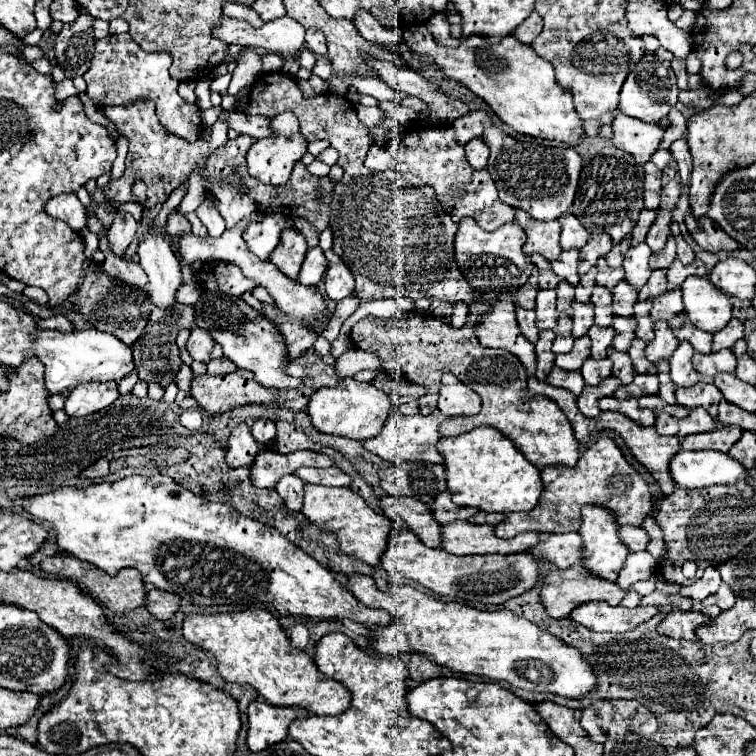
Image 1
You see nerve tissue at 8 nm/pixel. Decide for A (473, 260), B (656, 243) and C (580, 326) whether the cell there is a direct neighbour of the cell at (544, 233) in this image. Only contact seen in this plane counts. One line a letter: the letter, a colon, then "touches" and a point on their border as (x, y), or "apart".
A: touches (525, 240)
B: apart
C: apart

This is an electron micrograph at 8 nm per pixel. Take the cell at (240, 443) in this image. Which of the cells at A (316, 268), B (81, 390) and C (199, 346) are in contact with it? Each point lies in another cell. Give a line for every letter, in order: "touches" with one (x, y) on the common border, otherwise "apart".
A: apart
B: apart
C: apart

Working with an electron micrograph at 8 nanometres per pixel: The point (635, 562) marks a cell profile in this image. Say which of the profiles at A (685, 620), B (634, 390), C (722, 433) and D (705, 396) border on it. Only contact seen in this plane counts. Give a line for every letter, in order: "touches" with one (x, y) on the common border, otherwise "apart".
A: apart
B: apart
C: apart
D: apart

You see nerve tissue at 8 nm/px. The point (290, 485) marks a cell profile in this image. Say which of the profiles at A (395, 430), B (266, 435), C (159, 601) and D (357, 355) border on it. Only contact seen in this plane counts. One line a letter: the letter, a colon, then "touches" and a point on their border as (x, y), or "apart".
A: apart
B: apart
C: apart
D: apart

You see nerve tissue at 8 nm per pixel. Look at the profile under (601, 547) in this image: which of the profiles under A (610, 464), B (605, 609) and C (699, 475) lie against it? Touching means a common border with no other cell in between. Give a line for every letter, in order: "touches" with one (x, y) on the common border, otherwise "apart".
A: touches (600, 506)
B: apart
C: apart

